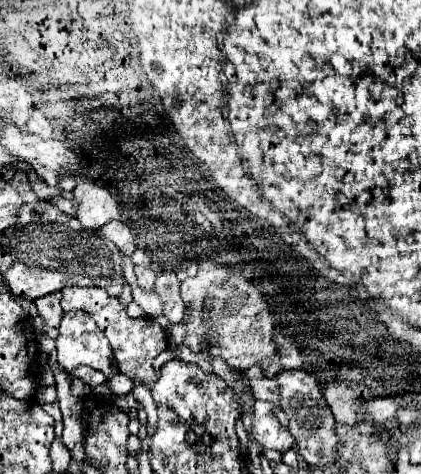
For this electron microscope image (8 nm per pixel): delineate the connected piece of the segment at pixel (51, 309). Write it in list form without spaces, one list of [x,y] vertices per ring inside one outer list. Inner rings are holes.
[[[50,292],[38,300],[34,300],[36,308],[38,308],[38,314],[42,316],[44,324],[46,326],[58,326],[60,324],[60,318],[62,318],[62,308],[60,308],[60,292]]]

